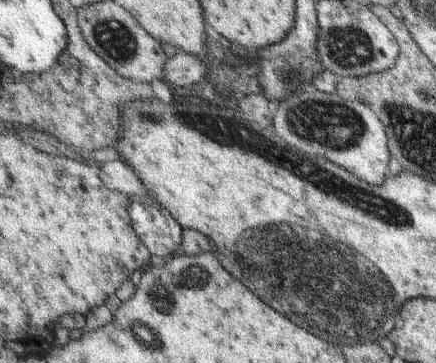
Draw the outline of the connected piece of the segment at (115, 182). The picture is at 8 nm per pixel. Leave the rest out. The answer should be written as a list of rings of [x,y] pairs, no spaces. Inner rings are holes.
[[[122,159],[98,165],[97,173],[100,179],[114,191],[125,193],[126,195],[144,195],[149,193],[135,170]]]

